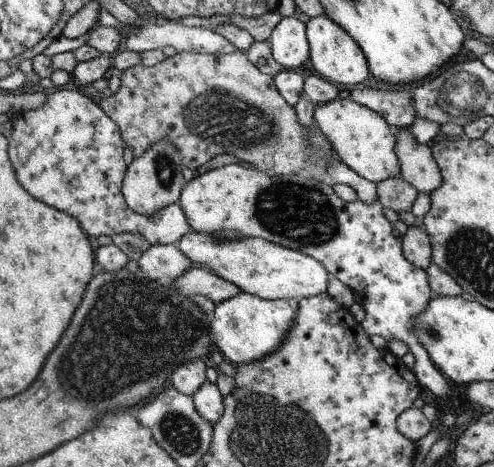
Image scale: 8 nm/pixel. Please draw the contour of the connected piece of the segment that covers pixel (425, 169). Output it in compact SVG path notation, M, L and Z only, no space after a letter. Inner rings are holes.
M411 130L395 131L395 153L399 160L400 176L419 193L430 194L442 184L441 170L428 145L419 143Z

